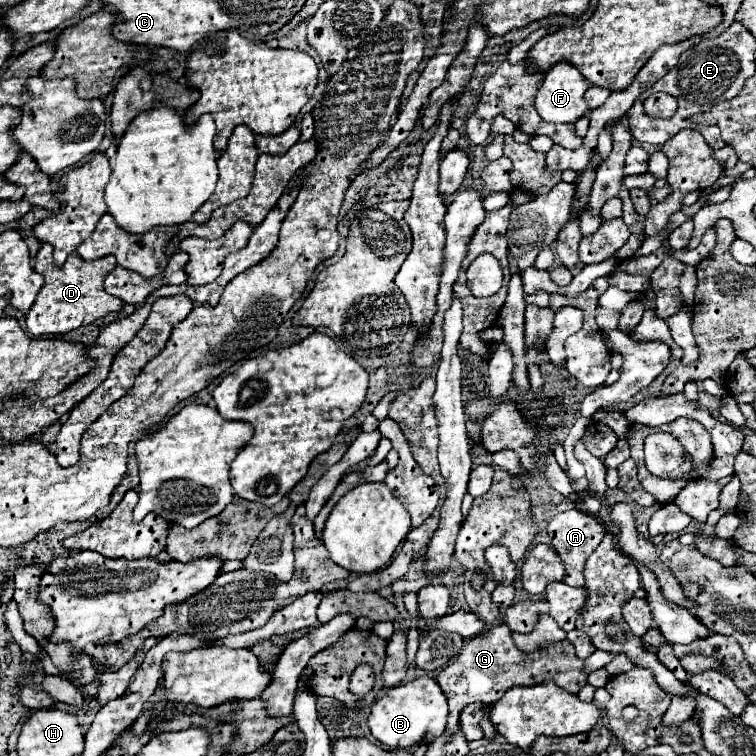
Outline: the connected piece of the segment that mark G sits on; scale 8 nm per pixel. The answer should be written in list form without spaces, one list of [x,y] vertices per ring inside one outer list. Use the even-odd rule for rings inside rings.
[[[504,623],[496,625],[488,633],[480,633],[464,643],[462,653],[456,655],[440,673],[438,685],[442,687],[444,695],[448,697],[448,725],[446,729],[456,729],[458,715],[464,705],[474,701],[494,703],[498,701],[508,689],[512,687],[532,687],[544,681],[554,681],[558,687],[566,689],[568,693],[578,693],[580,687],[586,683],[586,675],[582,673],[582,661],[574,655],[574,647],[568,639],[550,643],[534,653],[522,653],[510,639],[510,631]]]

